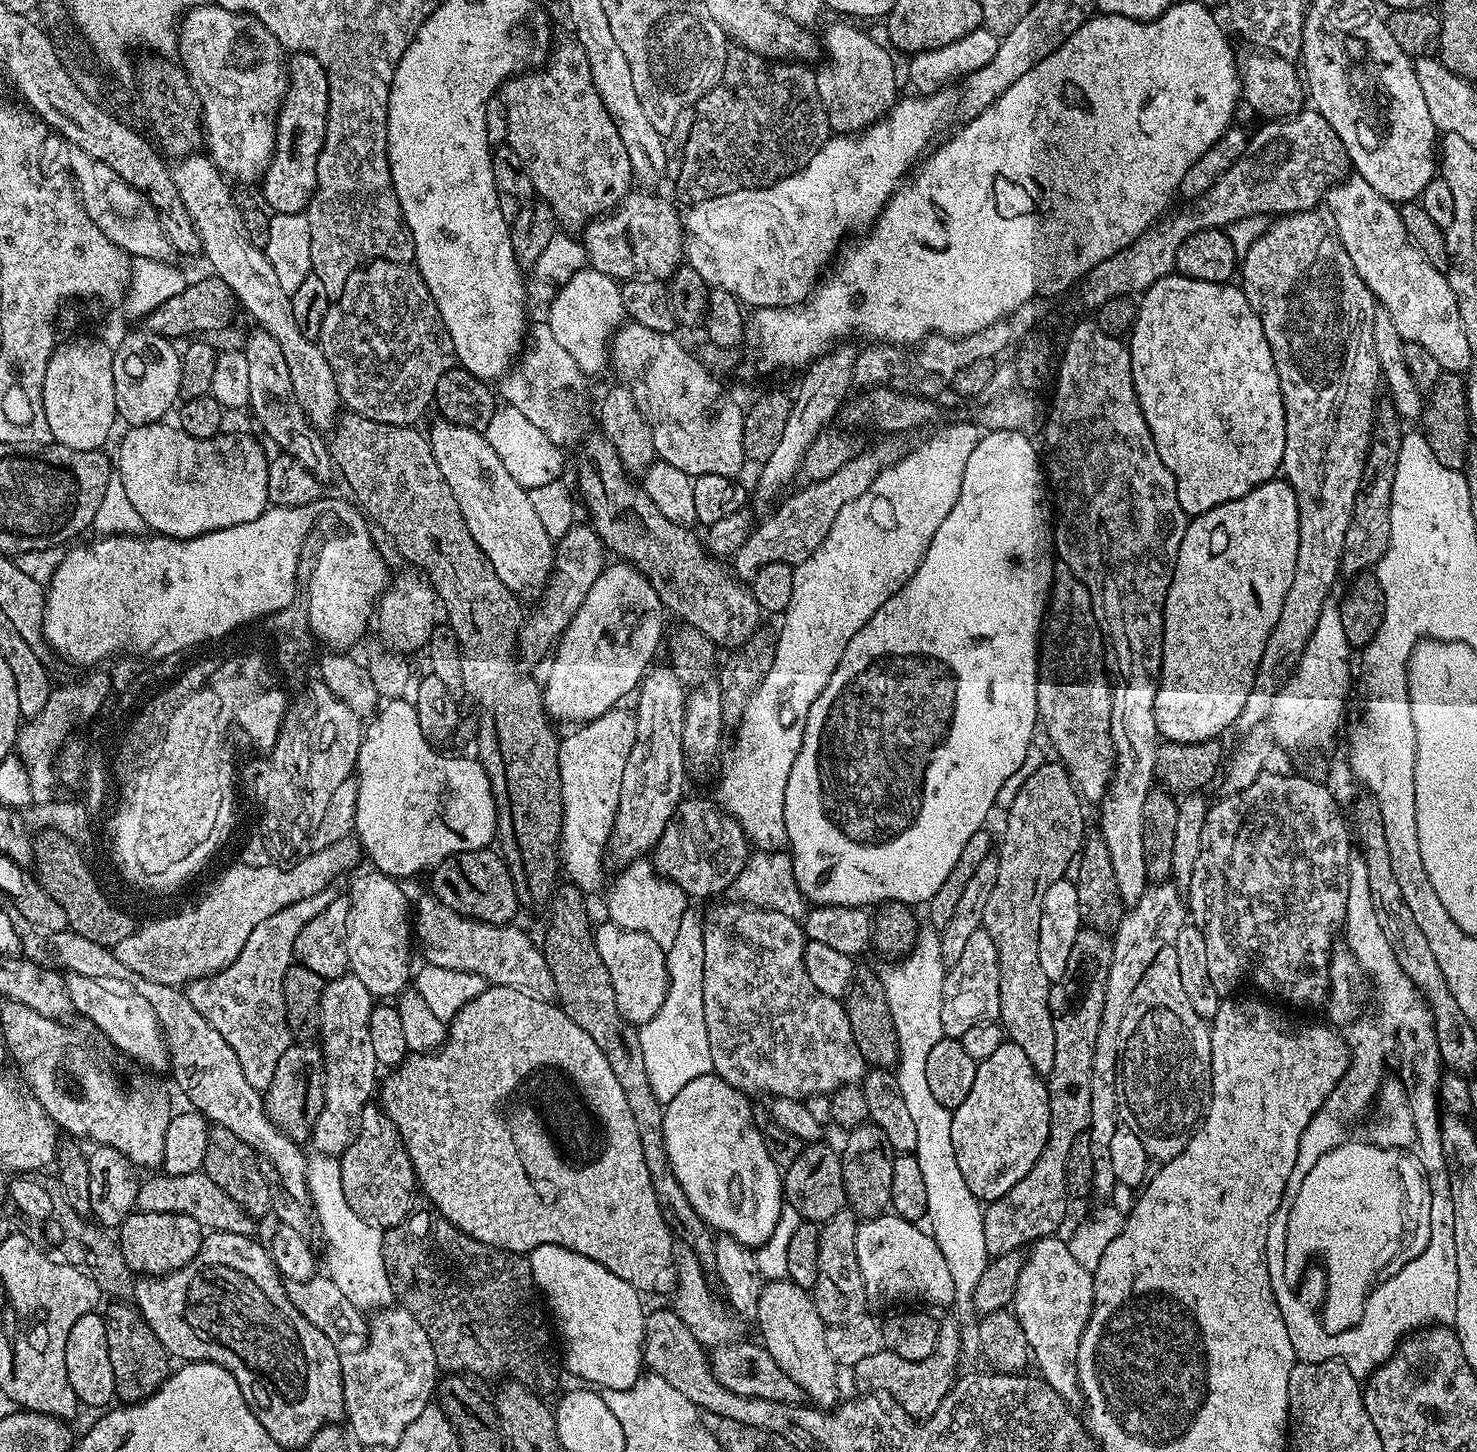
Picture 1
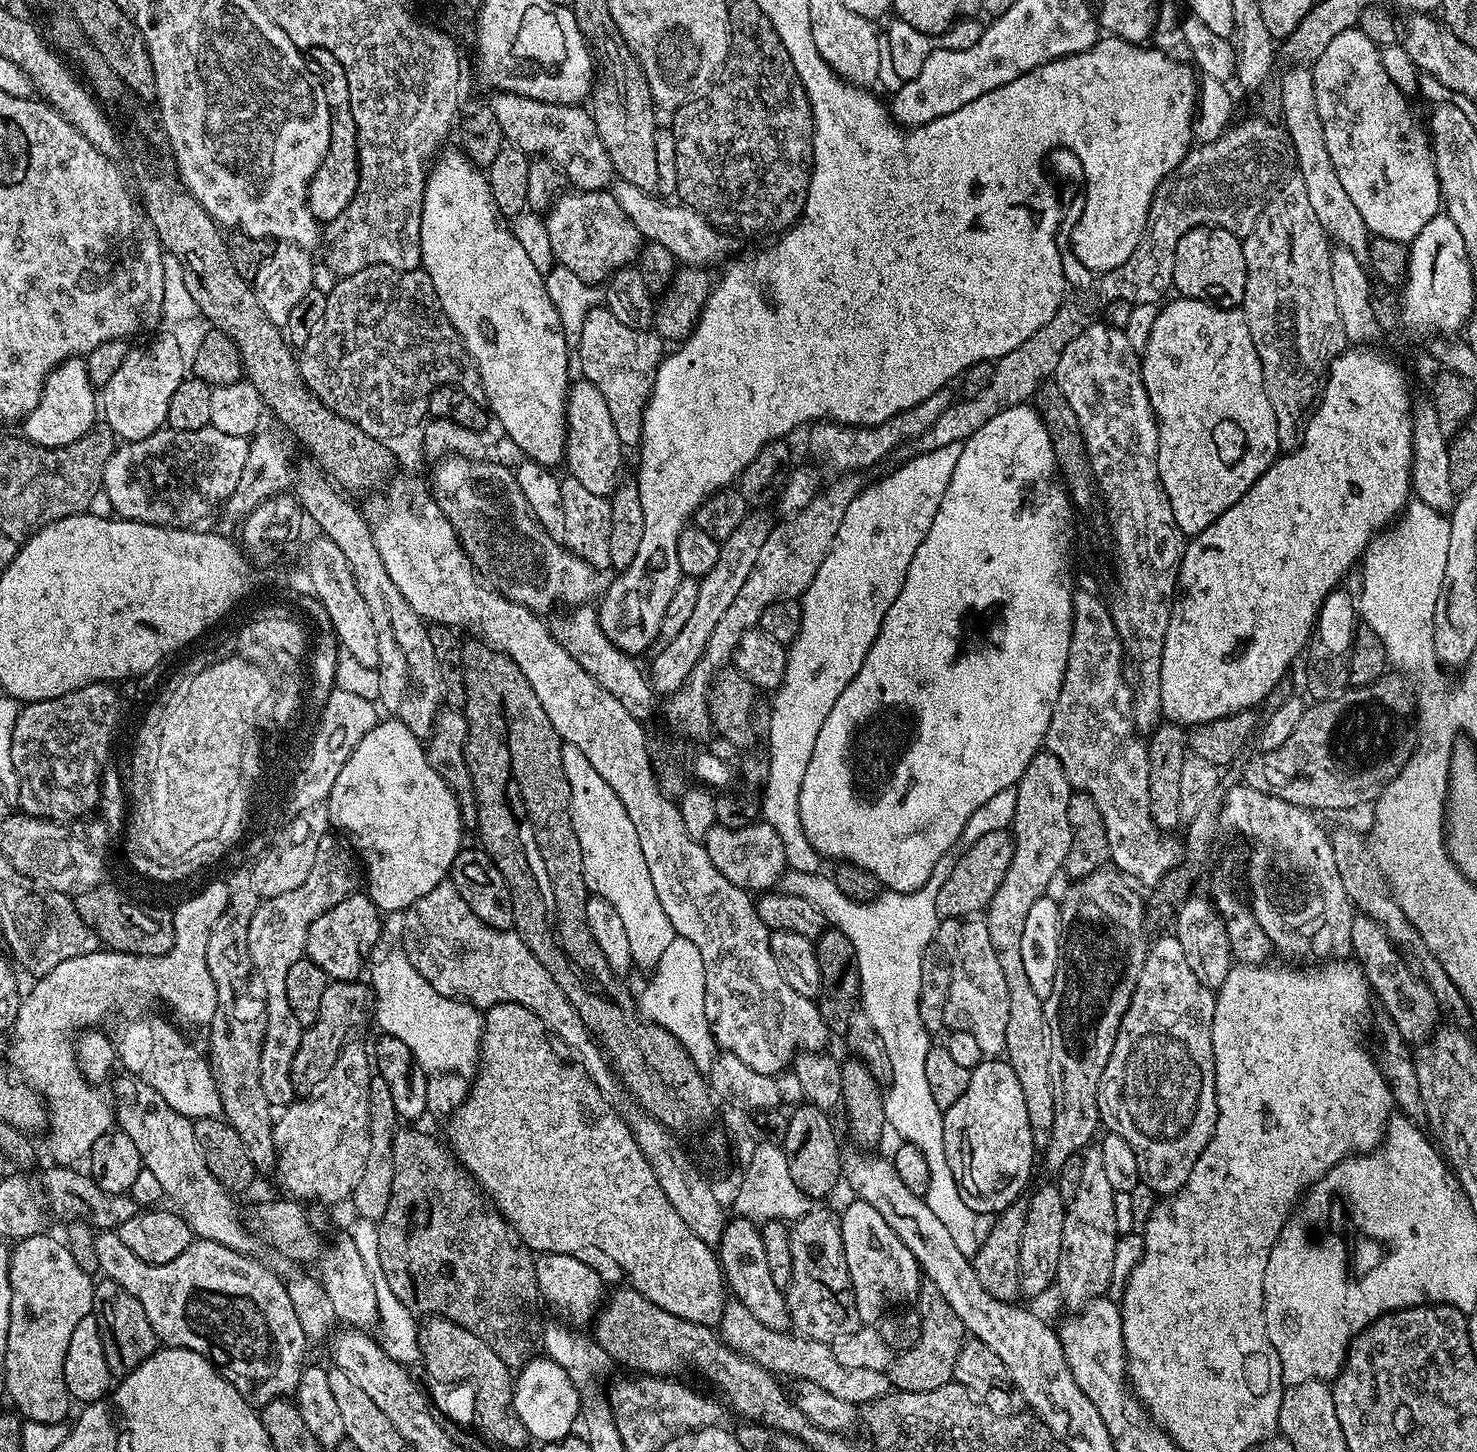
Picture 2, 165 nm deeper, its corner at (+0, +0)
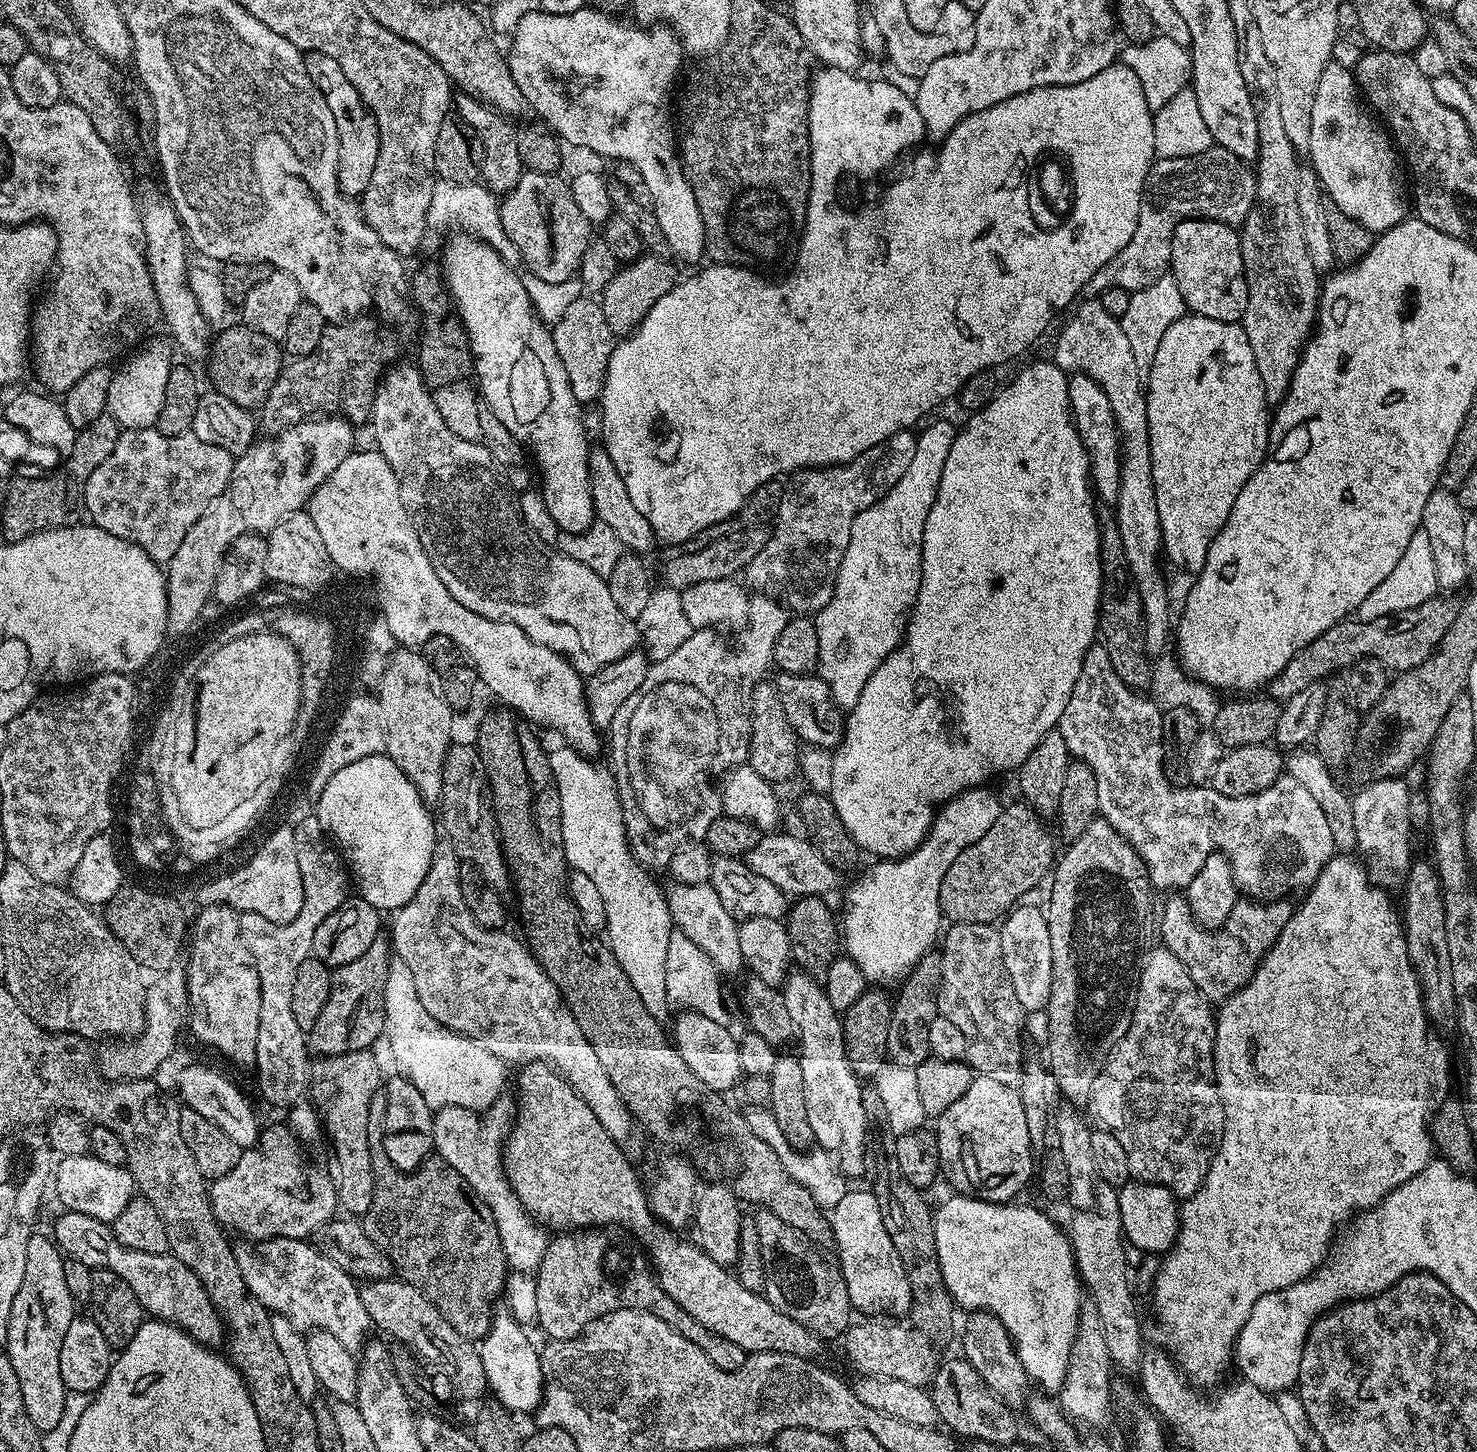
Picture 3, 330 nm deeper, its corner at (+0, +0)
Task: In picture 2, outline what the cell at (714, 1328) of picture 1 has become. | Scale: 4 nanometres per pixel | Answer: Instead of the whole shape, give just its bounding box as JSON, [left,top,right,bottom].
[718,1298,890,1406]

